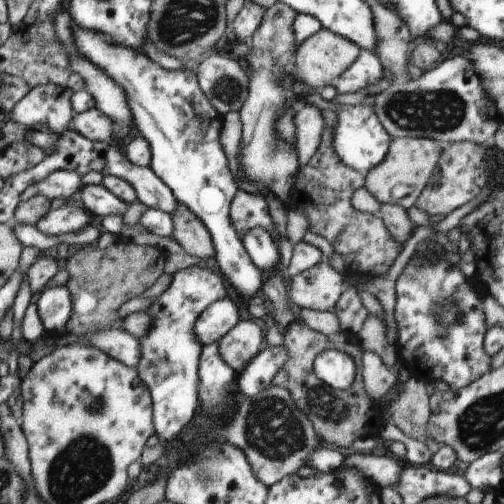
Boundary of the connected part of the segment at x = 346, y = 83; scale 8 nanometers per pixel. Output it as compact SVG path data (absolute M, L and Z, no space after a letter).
M361 49L358 59L334 82L338 95L358 93L383 78L383 67L376 54Z

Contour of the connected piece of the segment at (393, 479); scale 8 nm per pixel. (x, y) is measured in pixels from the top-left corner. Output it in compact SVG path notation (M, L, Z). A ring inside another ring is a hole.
M358 452L346 457L344 465L358 469L380 488L395 488L399 484L399 474L402 470L400 462L396 462L390 456L376 456L376 454Z

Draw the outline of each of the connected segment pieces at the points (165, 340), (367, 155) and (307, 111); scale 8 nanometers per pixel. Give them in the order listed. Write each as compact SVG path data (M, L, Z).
M191 266L172 275L172 283L166 292L159 296L154 305L146 311L153 317L154 323L148 334L140 338L142 357L139 360L137 372L144 380L146 387L152 392L154 402L154 419L160 443L170 444L172 440L179 438L188 424L196 420L198 414L200 394L199 370L201 363L202 348L200 340L196 336L196 323L198 318L209 309L214 302L228 297L226 282L209 269L200 266Z
M371 99L360 105L338 105L333 150L345 166L365 176L386 157L392 138L381 126Z
M303 104L298 106L297 113L293 118L295 131L295 146L301 170L316 153L323 132L323 117L316 106Z

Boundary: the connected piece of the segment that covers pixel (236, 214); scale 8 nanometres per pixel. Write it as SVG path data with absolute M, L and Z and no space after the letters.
M244 191L234 198L232 220L236 224L238 235L243 236L246 231L255 227L264 228L271 234L274 224L266 202L263 195Z

